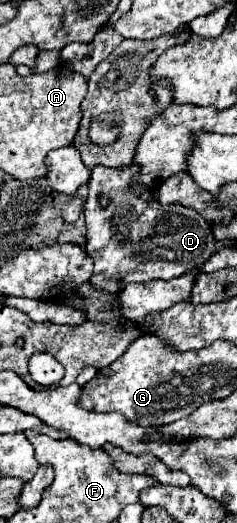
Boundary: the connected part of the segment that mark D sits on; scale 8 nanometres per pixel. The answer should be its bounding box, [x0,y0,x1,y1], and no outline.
[84,163,218,293]

